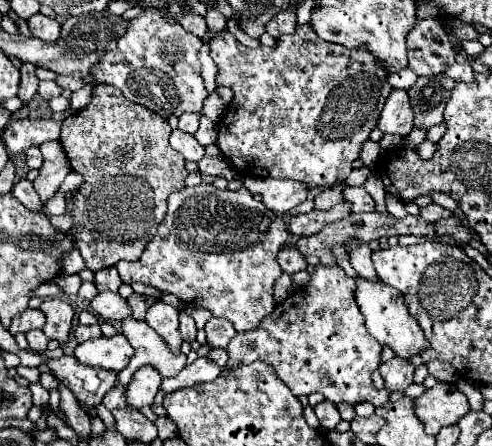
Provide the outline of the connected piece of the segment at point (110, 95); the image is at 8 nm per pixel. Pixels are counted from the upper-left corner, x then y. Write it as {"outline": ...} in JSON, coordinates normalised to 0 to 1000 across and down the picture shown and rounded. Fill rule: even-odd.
{"outline":[[[197,191],[189,200],[189,226],[177,244],[140,262],[124,280],[124,325],[140,352],[144,379],[169,392],[169,415],[152,428],[148,455],[136,455],[136,478],[148,482],[152,540],[161,540],[161,563],[177,590],[177,603],[201,608],[230,599],[242,585],[274,585],[295,549],[315,531],[323,500],[339,478],[339,442],[352,428],[376,419],[376,357],[343,325],[348,285],[343,276],[311,253],[307,244],[262,226],[250,217],[246,200],[230,191]]]}

